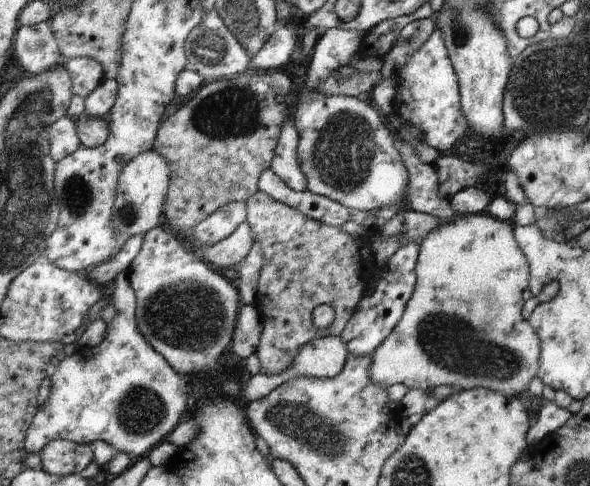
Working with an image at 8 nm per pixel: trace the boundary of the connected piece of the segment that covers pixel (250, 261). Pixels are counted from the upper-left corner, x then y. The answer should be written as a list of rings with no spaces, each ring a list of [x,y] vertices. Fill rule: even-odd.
[[[253,244],[246,258],[236,268],[237,276],[240,278],[240,289],[238,290],[242,305],[255,304],[262,263],[262,251],[258,244]]]

